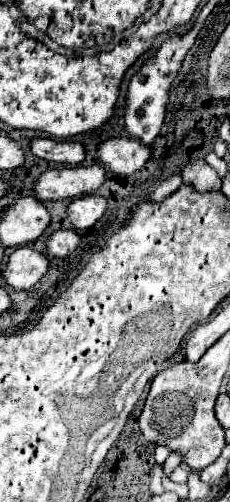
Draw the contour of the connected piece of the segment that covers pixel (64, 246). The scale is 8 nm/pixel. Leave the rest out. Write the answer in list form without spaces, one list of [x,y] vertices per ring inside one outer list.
[[[72,228],[54,232],[54,236],[46,244],[46,248],[50,250],[50,256],[58,256],[58,258],[72,254],[78,246],[80,246],[80,234]]]

